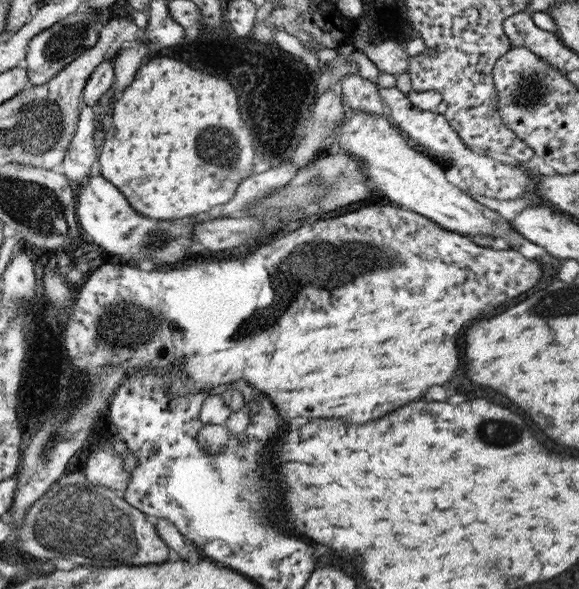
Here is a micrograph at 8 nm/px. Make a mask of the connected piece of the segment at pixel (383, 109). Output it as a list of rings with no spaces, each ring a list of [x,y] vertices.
[[[346,74],[340,78],[341,103],[350,111],[363,111],[371,115],[386,116],[391,113],[389,107],[377,95],[377,86],[359,76],[359,74]]]

